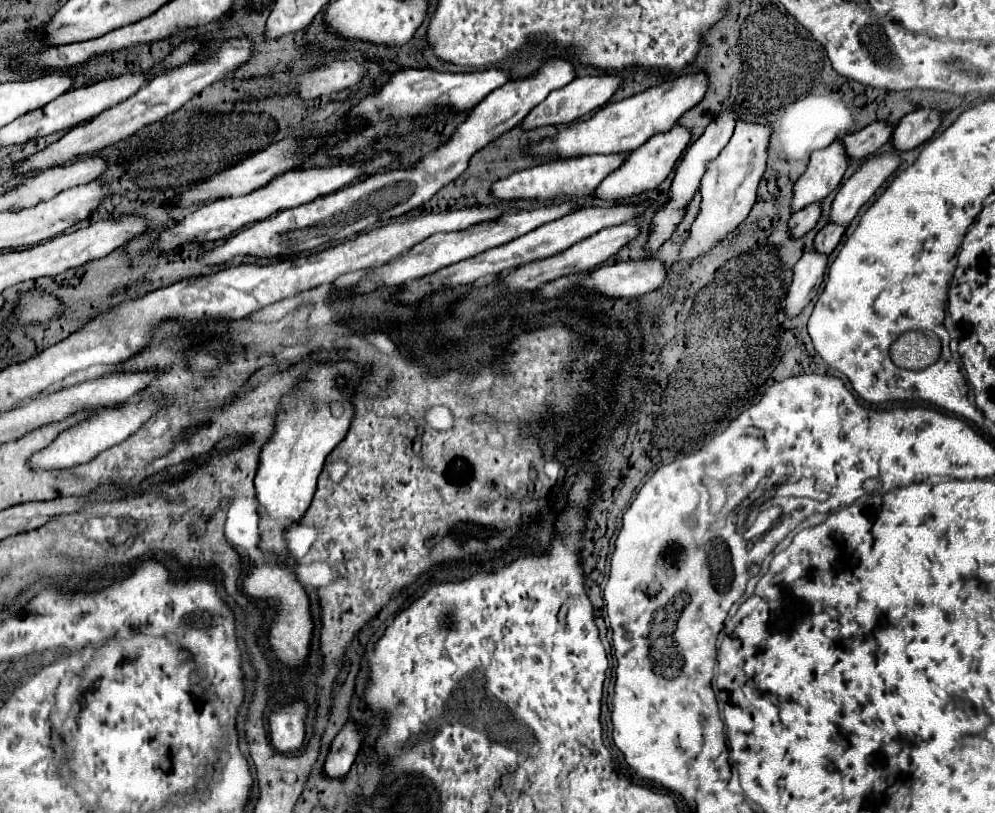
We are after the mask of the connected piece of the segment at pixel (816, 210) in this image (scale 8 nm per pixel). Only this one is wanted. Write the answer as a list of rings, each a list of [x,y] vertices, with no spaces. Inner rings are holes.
[[[821,202],[809,204],[809,206],[805,206],[803,210],[795,212],[795,214],[791,216],[791,220],[789,220],[791,236],[803,236],[805,232],[809,232],[809,230],[817,224],[819,216],[821,216]]]

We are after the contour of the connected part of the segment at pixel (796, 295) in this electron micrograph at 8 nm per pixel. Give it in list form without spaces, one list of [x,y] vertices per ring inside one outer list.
[[[813,248],[801,256],[801,260],[793,268],[793,282],[789,286],[785,300],[787,318],[797,316],[817,296],[825,270],[827,270],[827,254],[815,252]]]

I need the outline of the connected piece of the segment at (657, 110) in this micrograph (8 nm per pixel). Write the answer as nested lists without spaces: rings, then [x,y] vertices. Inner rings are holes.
[[[701,70],[697,74],[685,74],[677,78],[667,78],[663,84],[655,84],[631,98],[621,102],[613,102],[603,106],[593,118],[563,128],[553,140],[545,140],[531,148],[533,154],[549,156],[557,154],[561,158],[573,158],[583,154],[615,154],[615,152],[631,152],[649,140],[649,136],[657,132],[667,132],[677,124],[685,110],[697,106],[705,96],[709,86],[709,76]]]

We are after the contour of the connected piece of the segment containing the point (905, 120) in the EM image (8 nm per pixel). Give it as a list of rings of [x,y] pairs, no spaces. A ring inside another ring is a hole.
[[[919,108],[901,118],[893,130],[893,144],[897,150],[911,150],[927,142],[939,128],[939,110]]]

